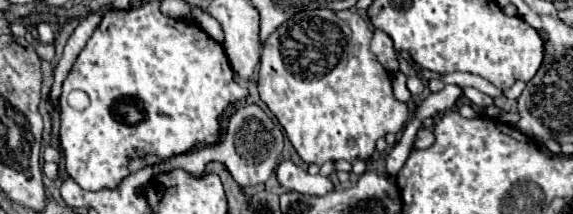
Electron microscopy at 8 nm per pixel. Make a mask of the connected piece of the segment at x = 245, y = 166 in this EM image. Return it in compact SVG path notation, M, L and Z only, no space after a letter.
M247 104L245 108L239 108L229 118L227 138L221 144L217 144L213 148L203 148L203 150L197 150L197 152L189 152L189 154L181 154L181 156L175 156L171 160L165 160L165 162L155 166L153 176L167 174L171 170L187 170L187 174L191 174L191 176L203 176L203 168L209 162L219 162L227 168L227 172L233 176L233 180L239 186L263 184L263 182L267 182L267 178L277 168L281 150L283 150L281 128L277 124L273 124L273 120L259 106Z

